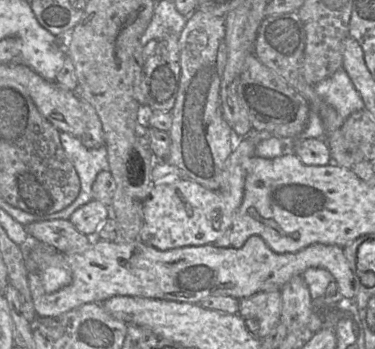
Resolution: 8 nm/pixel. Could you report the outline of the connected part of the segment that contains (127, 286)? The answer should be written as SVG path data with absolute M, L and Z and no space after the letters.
M251 236L240 248L221 248L213 244L186 246L161 251L145 245L139 240L129 243L115 243L97 240L81 253L65 255L65 262L71 269L72 282L53 293L46 293L42 287L35 263L27 256L28 282L37 316L54 317L87 303L102 303L114 296L142 297L198 304L208 296L229 296L244 299L259 292L280 290L293 277L302 275L310 268L326 269L333 276L339 293L346 299L353 299L357 292L357 279L343 253L336 245L313 244L295 253L278 254L272 251L262 238Z

